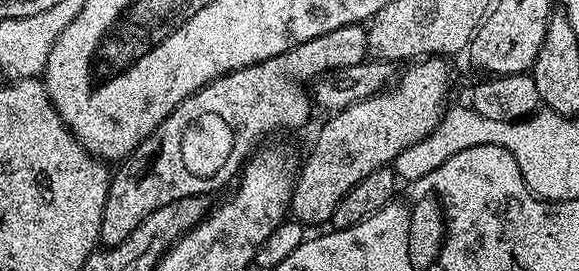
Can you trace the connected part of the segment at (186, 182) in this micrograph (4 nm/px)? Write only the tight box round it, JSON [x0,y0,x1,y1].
[101,25,369,246]

